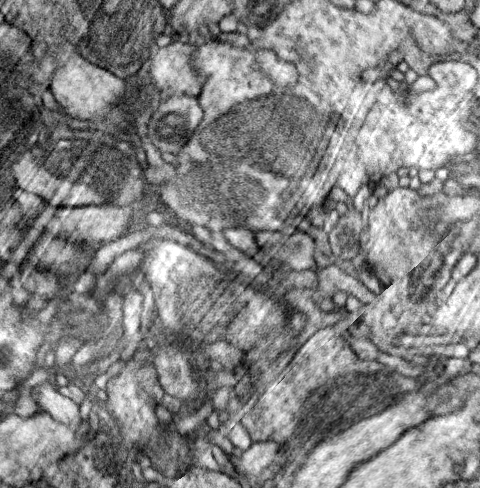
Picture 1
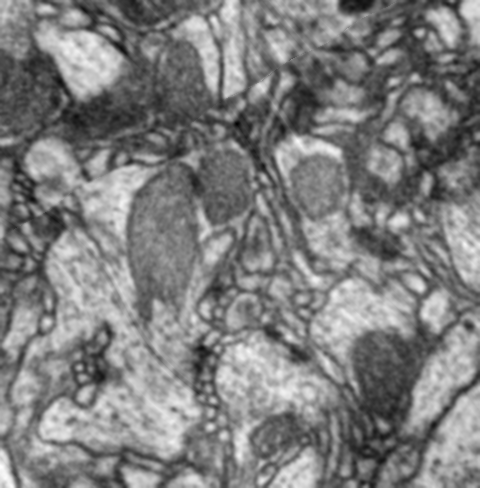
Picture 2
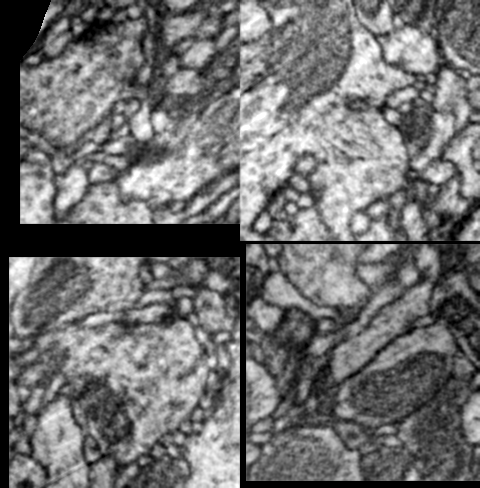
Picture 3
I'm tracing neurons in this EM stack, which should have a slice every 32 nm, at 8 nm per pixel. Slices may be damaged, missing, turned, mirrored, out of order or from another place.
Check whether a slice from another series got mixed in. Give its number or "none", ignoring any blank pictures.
none

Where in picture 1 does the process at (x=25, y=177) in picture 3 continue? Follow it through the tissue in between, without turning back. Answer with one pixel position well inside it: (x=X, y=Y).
(x=356, y=444)

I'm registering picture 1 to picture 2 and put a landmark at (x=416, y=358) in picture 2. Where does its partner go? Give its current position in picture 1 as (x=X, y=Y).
(x=317, y=435)

